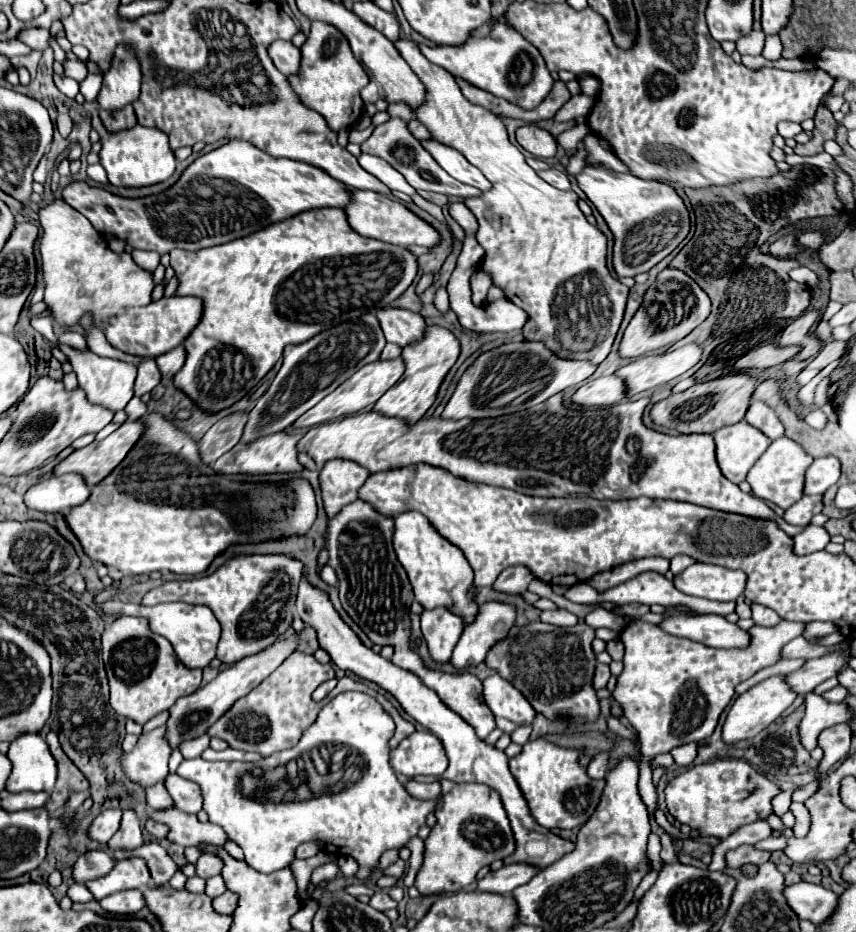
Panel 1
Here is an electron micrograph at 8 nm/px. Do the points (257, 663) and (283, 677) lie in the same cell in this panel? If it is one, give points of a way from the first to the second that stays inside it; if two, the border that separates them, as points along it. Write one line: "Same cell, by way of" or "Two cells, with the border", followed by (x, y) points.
Two cells, with the border (209, 727), (226, 710), (229, 710), (237, 699), (249, 694), (297, 651)

